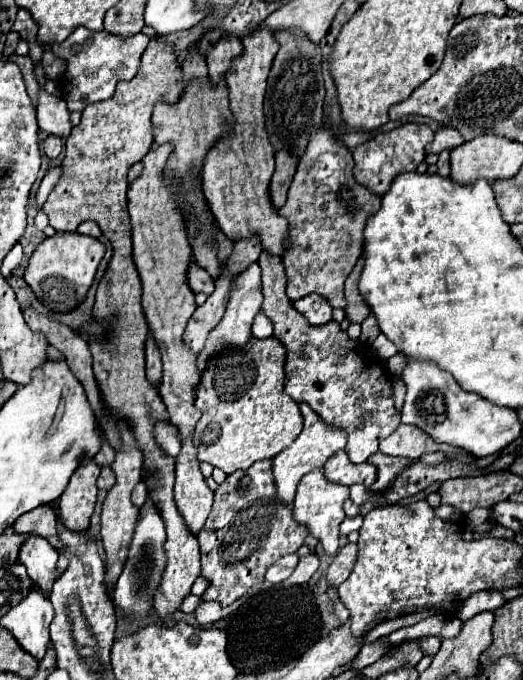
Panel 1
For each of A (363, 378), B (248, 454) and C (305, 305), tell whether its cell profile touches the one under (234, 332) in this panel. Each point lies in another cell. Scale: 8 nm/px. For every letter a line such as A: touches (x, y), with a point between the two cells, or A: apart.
A: touches (261, 285)
B: touches (223, 348)
C: apart

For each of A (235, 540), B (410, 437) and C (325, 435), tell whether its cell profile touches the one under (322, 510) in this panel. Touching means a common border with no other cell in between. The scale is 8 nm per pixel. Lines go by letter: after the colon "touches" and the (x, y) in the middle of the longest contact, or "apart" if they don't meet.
A: touches (298, 521)
B: apart
C: touches (300, 481)

